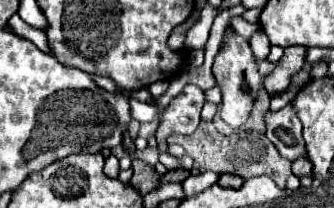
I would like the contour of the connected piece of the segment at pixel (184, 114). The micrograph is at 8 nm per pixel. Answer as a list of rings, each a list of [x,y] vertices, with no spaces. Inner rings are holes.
[[[186,85],[178,97],[160,113],[156,139],[166,141],[174,133],[192,133],[200,123],[200,109],[204,105],[204,91],[196,85]]]

